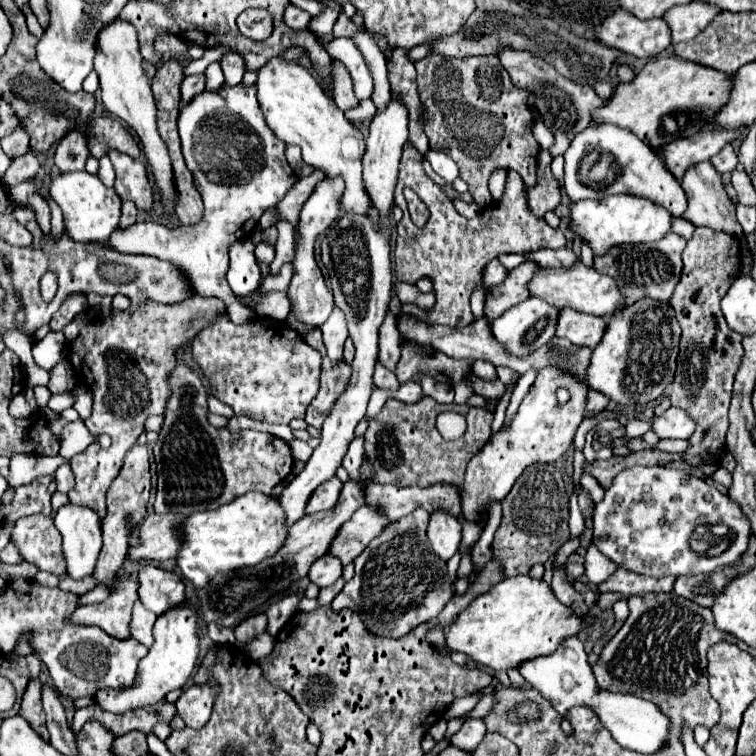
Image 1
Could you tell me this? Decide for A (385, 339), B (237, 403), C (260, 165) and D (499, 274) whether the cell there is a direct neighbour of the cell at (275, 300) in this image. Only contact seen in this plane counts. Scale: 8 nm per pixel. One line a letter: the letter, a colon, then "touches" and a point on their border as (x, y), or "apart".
A: apart
B: touches (271, 318)
C: touches (245, 305)
D: apart

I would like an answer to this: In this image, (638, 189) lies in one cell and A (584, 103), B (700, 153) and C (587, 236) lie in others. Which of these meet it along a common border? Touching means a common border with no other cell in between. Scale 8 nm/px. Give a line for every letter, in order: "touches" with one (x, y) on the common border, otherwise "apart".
A: touches (574, 138)
B: touches (671, 173)
C: touches (632, 195)

